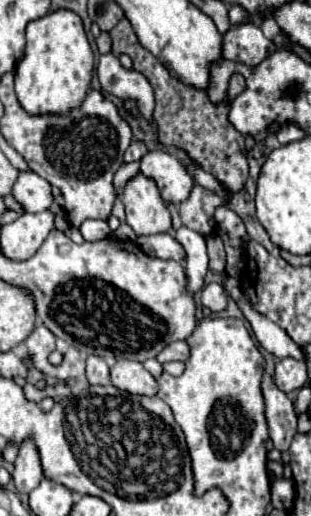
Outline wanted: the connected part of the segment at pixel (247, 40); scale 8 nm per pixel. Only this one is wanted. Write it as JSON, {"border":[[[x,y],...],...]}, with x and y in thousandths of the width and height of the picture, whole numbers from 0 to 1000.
{"border":[[[781,43],[762,50],[743,50],[717,66],[717,112],[781,120],[794,128],[826,128],[826,120],[846,120],[871,101],[884,97],[878,81],[846,70],[839,54],[814,43]]]}

